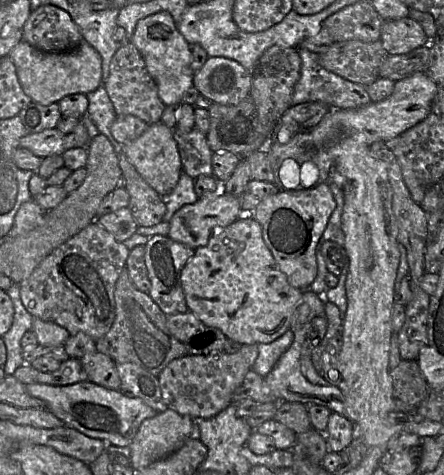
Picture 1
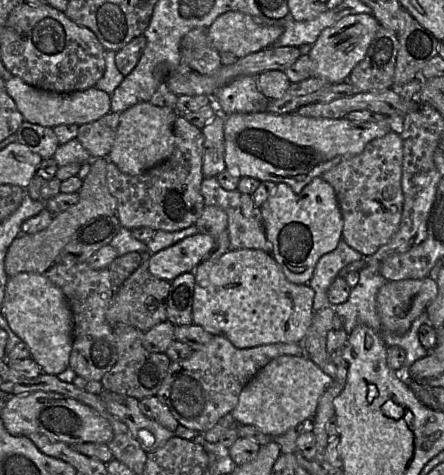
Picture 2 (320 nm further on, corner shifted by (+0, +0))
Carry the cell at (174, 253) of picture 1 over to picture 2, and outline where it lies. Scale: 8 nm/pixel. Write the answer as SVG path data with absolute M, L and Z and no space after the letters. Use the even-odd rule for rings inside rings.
M185 272L171 281L166 314L167 320L175 326L187 326L193 323L194 280L193 272Z

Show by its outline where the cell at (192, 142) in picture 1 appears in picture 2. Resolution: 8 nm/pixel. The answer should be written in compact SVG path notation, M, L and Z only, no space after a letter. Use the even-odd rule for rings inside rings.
M204 177L201 183L201 193L206 206L221 207L228 217L229 249L259 249L271 253L272 245L266 237L261 209L256 206L250 194L236 190L225 190L216 177Z

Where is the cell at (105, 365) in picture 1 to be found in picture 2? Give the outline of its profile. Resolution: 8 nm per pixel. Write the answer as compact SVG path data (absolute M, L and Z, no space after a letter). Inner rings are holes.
M125 397L124 403L127 407L127 415L123 423L147 454L162 447L174 436L172 431L143 415L137 399Z

